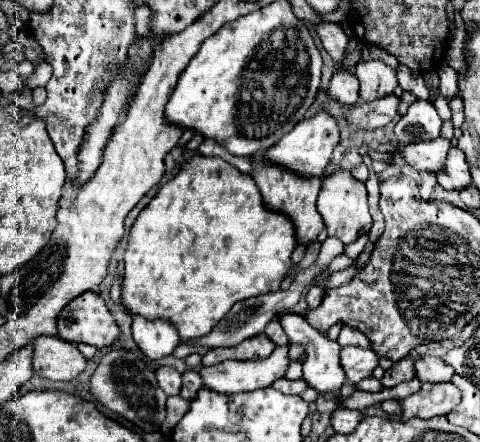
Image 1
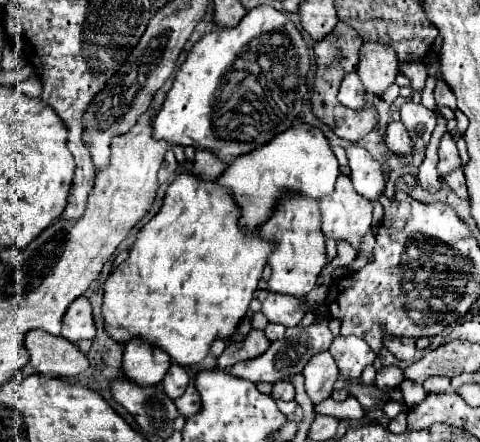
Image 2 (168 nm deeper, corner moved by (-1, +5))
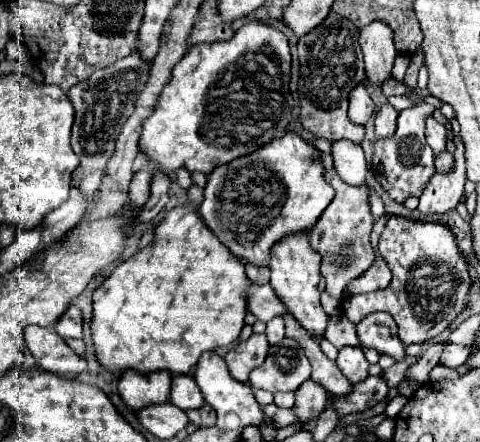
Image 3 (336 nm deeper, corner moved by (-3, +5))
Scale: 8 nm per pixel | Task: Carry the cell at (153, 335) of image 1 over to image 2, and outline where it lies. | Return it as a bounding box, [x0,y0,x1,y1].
[122,339,172,385]

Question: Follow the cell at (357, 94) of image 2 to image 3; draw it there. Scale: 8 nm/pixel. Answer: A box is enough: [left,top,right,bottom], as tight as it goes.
[348,85,376,125]

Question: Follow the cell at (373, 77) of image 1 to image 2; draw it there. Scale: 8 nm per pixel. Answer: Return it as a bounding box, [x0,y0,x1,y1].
[358,43,398,95]

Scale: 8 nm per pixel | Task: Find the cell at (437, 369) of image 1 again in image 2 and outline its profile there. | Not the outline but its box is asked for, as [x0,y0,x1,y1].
[384,337,416,363]

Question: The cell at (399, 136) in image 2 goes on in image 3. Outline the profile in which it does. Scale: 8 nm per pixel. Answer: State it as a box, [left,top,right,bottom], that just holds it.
[374,103,398,137]

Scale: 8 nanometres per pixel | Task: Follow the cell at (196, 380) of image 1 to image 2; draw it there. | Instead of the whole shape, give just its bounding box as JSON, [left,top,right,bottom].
[174,381,200,417]

